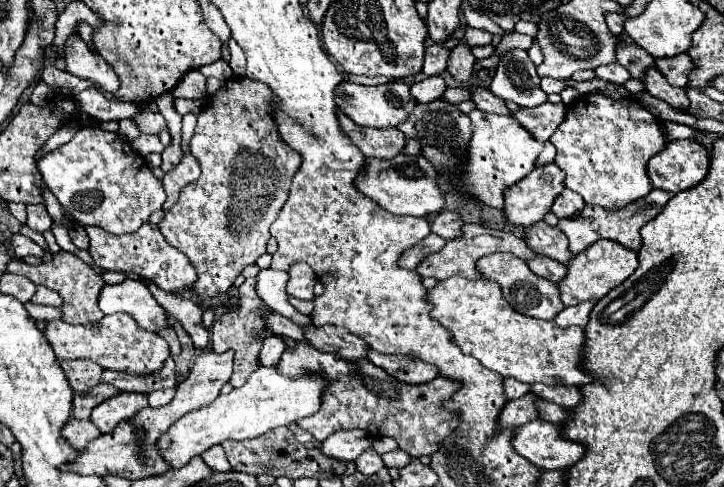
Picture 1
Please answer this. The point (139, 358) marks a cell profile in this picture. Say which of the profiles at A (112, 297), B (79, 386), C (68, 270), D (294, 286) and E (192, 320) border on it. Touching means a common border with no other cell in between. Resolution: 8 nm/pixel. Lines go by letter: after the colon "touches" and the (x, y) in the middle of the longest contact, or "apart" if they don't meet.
A: touches (133, 320)
B: touches (85, 358)
C: touches (83, 323)
D: apart
E: apart

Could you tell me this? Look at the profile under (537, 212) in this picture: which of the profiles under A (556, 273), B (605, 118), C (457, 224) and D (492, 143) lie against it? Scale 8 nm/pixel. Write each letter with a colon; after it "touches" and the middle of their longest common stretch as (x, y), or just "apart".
A: apart
B: touches (562, 171)
C: apart
D: touches (515, 184)

